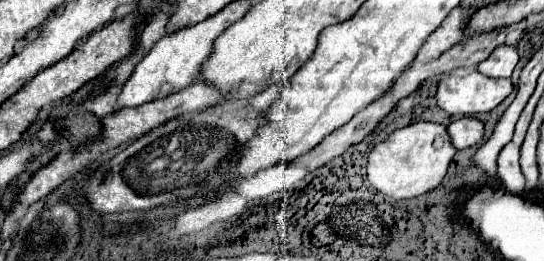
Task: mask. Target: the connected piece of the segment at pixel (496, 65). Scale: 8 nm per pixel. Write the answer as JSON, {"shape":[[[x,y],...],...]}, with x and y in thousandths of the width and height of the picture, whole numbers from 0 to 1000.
{"shape":[[[919,172],[904,195],[901,226],[886,234],[879,249],[879,272],[893,295],[908,295],[908,303],[919,303],[919,295],[938,295],[945,257],[952,241],[952,195],[938,172]]]}

